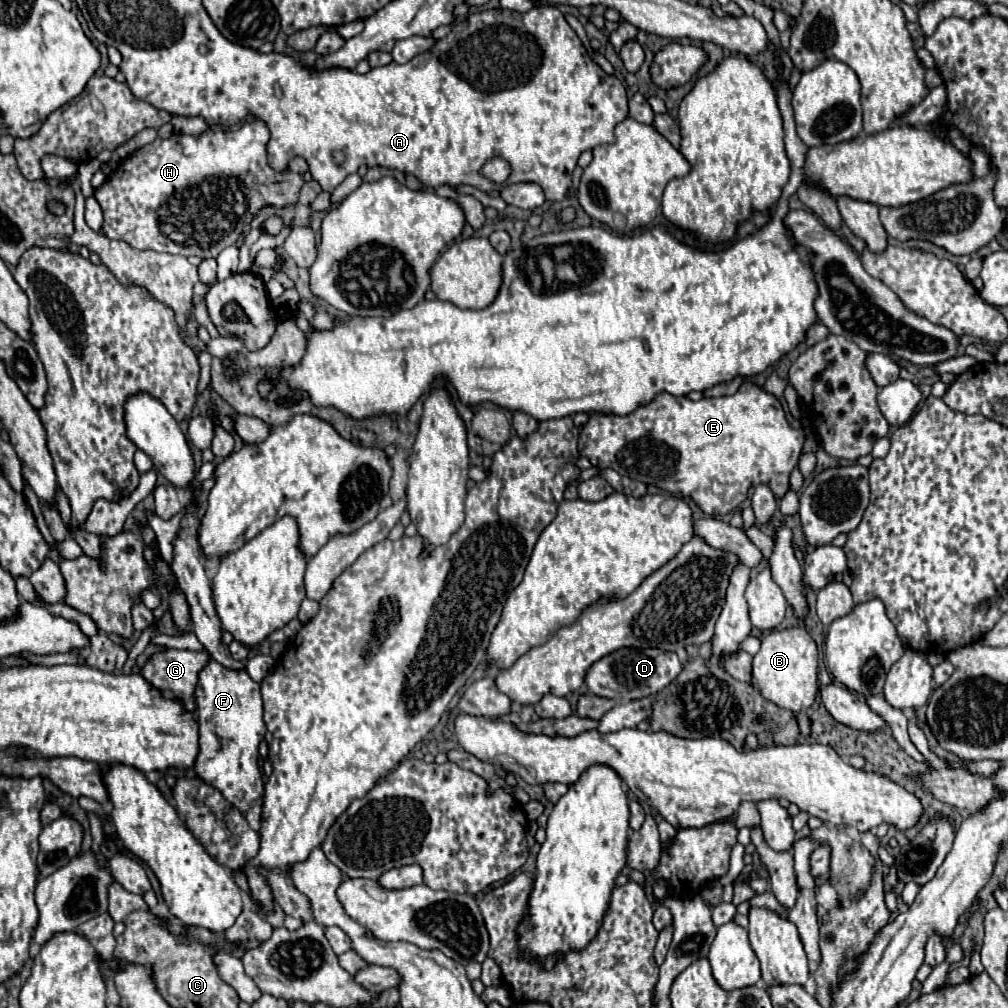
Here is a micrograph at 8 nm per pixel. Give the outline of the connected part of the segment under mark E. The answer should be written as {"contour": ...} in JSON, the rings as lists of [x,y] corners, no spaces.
{"contour":[[[744,380],[732,396],[690,400],[686,396],[676,398],[662,392],[654,402],[640,406],[628,416],[594,412],[582,426],[578,450],[596,468],[612,468],[620,476],[640,480],[646,486],[656,486],[674,496],[692,498],[710,516],[724,516],[748,498],[750,486],[766,484],[776,498],[782,498],[790,490],[790,472],[798,464],[802,444],[804,436],[788,424],[784,408],[776,396]]]}

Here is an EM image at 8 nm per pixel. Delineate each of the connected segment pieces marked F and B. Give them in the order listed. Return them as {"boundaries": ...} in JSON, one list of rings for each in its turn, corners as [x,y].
{"boundaries":[[[[210,660],[200,672],[196,704],[200,756],[196,758],[194,774],[198,780],[216,788],[242,814],[246,814],[264,792],[258,765],[260,740],[266,732],[262,720],[260,684],[256,684],[244,670],[228,670],[222,664],[216,664],[216,660]]],[[[804,626],[770,632],[762,638],[758,654],[752,658],[752,684],[776,706],[792,712],[810,708],[818,694],[818,648]]]]}

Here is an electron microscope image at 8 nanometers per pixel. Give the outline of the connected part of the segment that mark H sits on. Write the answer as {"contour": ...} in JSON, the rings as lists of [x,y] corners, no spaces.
{"contour":[[[254,120],[238,130],[208,128],[200,136],[176,134],[168,140],[158,138],[156,142],[138,148],[130,158],[120,162],[106,182],[94,192],[94,198],[104,212],[102,234],[112,240],[124,240],[138,250],[156,250],[186,258],[216,258],[226,246],[236,244],[244,236],[246,224],[264,204],[284,206],[298,202],[298,192],[304,180],[300,174],[280,174],[268,166],[268,140],[268,126],[260,120]]]}

